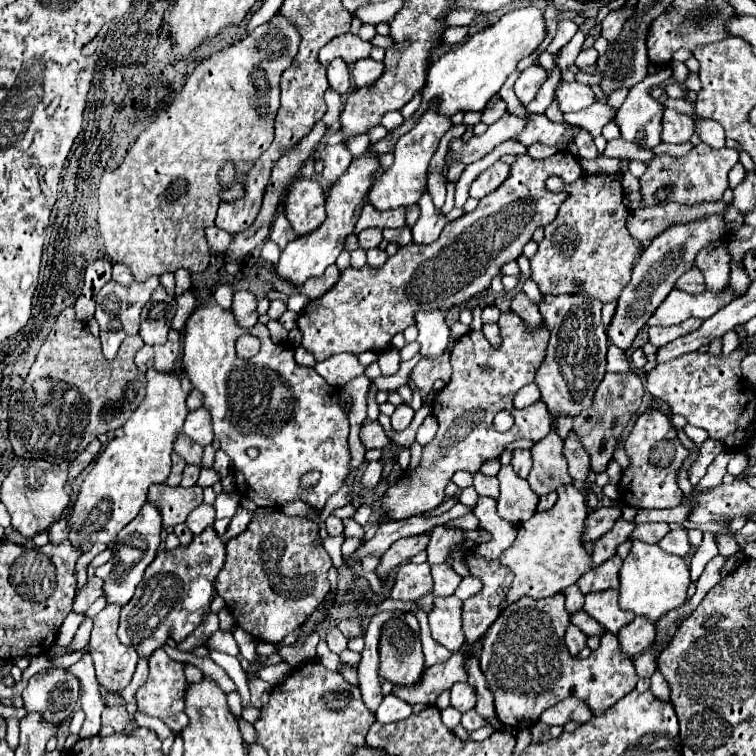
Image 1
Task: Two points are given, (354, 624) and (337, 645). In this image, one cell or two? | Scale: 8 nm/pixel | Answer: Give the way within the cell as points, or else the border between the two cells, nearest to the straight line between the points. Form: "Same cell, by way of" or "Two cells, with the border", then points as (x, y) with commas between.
Two cells, with the border (336, 626), (344, 634), (344, 637), (347, 637), (349, 640)

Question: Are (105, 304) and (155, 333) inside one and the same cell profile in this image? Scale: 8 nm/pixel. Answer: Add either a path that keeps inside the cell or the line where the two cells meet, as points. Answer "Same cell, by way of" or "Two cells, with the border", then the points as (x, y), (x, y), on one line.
Two cells, with the border (139, 334), (142, 309), (144, 308), (144, 305), (146, 305), (146, 303), (150, 300), (152, 293), (156, 289), (158, 289), (158, 287), (161, 286)

